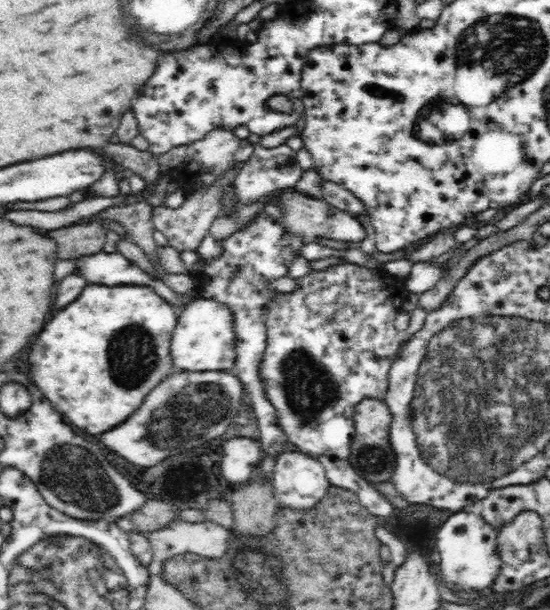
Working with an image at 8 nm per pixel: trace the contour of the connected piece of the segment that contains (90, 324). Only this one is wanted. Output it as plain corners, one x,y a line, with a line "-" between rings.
88,284
81,295
63,307
31,345
31,377
39,391
65,415
65,419
91,435
105,433
123,423
143,403
145,395
175,371
170,341
179,311
149,286

